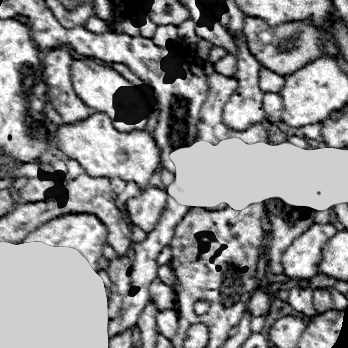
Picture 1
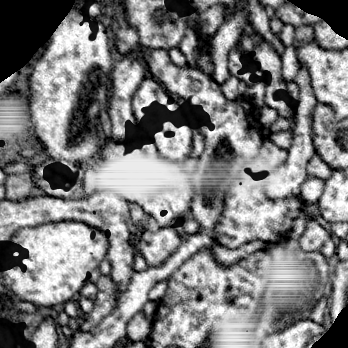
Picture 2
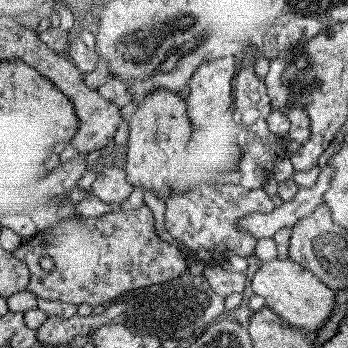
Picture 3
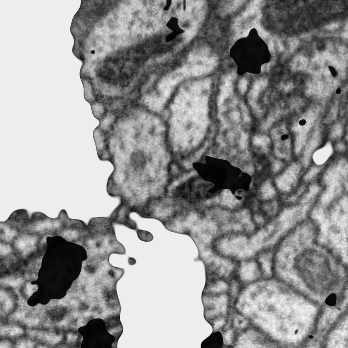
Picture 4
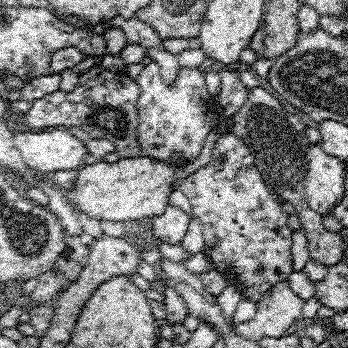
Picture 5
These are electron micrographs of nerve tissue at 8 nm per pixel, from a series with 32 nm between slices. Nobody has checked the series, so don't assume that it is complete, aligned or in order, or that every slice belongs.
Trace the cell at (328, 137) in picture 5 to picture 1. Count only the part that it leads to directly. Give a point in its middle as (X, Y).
(339, 261)

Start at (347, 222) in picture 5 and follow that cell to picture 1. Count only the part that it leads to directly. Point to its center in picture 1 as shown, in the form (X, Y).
(301, 299)

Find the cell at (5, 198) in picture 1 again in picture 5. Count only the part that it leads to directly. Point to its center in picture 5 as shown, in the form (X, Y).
(42, 316)

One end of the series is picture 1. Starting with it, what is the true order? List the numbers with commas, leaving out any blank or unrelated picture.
1, 2, 4, 3, 5

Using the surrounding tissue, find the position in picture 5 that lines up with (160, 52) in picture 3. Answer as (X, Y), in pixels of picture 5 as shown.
(28, 210)

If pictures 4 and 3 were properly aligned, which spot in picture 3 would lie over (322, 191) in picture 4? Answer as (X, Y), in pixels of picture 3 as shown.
(339, 173)

